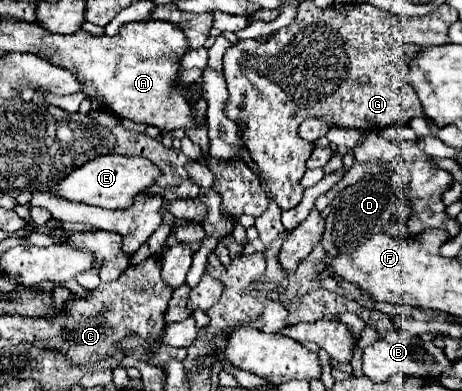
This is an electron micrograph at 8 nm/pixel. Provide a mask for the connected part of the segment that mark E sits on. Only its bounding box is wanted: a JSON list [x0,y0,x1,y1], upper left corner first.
[56,154,162,210]

